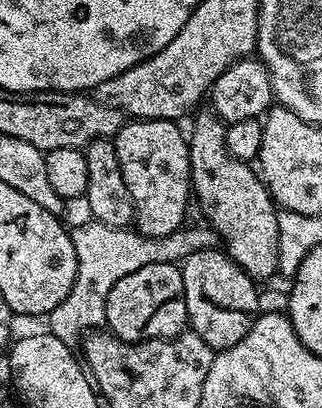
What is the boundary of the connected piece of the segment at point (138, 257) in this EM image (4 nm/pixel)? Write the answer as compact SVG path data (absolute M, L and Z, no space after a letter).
M85 219L82 225L72 226L71 236L77 260L75 283L67 299L63 299L63 303L59 303L59 307L47 315L48 332L73 347L86 333L100 330L105 325L107 295L111 295L111 287L115 287L119 279L131 275L131 271L139 271L139 267L147 267L147 263L180 263L195 255L195 251L218 248L219 236L216 230L202 225L194 229L182 227L166 237L144 237L136 228L107 227L107 223L92 219Z

